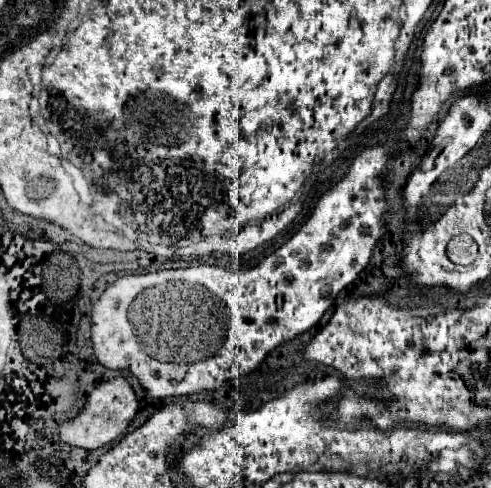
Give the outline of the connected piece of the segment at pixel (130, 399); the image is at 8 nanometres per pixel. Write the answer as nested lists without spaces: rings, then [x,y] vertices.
[[[118,376],[114,380],[98,384],[88,394],[86,404],[78,412],[78,416],[74,416],[58,426],[58,436],[62,442],[66,442],[70,446],[84,448],[84,450],[96,450],[96,448],[116,442],[116,438],[126,432],[126,428],[132,422],[132,418],[136,416],[136,412],[138,412],[136,394],[134,394],[132,386],[122,376]]]

